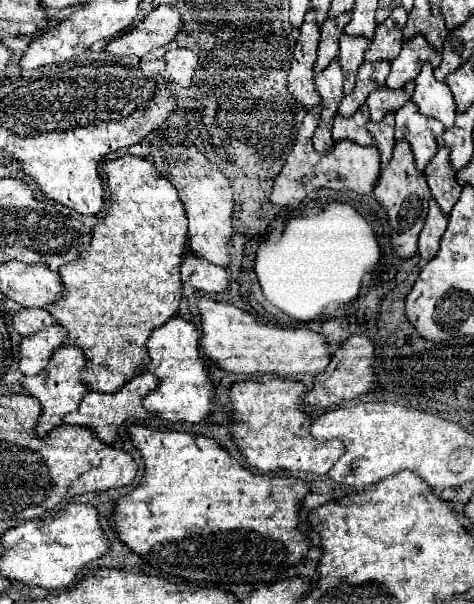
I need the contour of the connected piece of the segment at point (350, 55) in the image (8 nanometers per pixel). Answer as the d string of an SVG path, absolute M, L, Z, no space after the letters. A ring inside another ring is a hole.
M341 35L339 39L341 43L341 53L339 53L339 63L343 69L343 95L349 95L349 91L353 91L355 87L355 75L359 65L363 63L363 53L369 47L369 39L365 37L349 37L349 35Z

